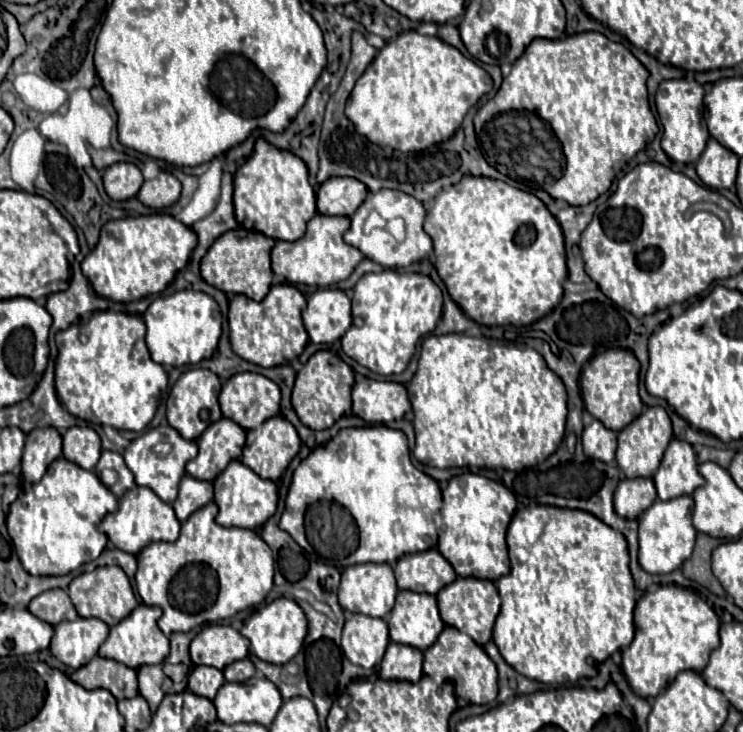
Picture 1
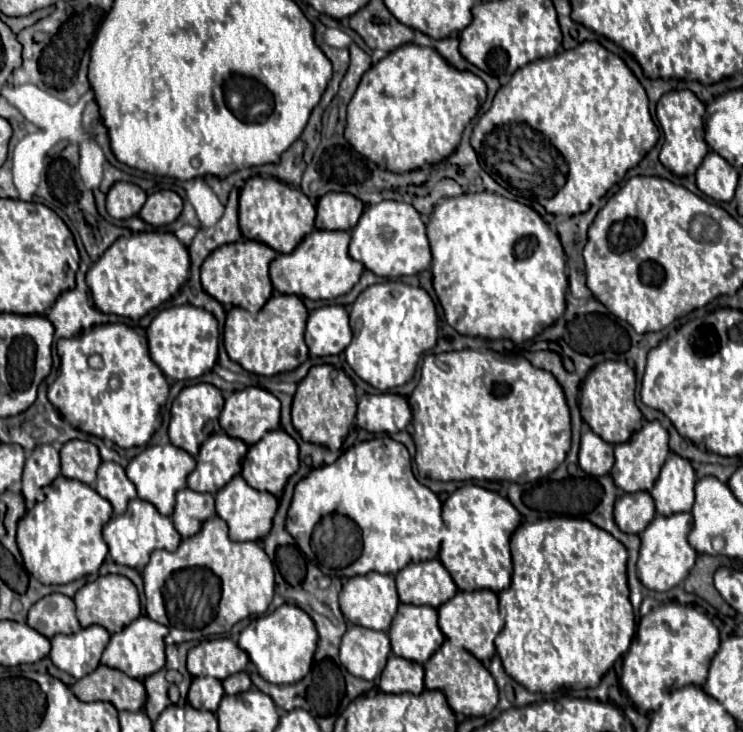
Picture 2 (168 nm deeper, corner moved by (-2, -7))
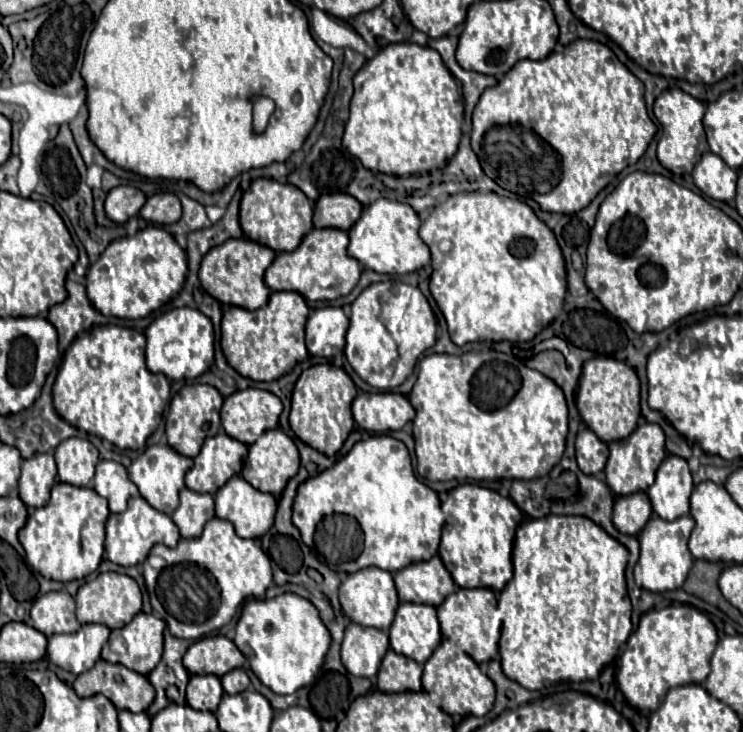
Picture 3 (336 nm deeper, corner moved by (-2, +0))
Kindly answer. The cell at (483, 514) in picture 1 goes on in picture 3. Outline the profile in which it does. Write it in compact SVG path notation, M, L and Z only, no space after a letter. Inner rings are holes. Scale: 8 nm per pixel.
M463 483L449 491L441 505L445 513L445 525L439 545L439 557L459 587L487 587L501 591L513 577L511 547L515 529L523 519L521 509L497 491L479 487L475 483Z

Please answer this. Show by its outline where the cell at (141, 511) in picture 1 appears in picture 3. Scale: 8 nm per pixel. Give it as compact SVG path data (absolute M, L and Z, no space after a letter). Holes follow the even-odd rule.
M131 497L129 507L119 515L109 515L107 519L107 539L105 539L105 553L107 559L117 565L141 565L151 547L157 543L163 543L167 547L175 547L179 541L179 527L173 523L173 519L157 509L153 509L143 497Z

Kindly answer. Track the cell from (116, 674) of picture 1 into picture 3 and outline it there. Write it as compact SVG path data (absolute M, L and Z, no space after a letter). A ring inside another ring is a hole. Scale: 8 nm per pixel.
M99 659L93 669L77 675L77 679L75 679L75 683L73 683L73 689L75 689L75 693L77 693L79 697L91 697L91 695L101 693L101 695L105 695L107 699L111 699L117 709L127 709L127 711L131 711L131 713L141 713L141 711L145 711L145 709L151 705L153 697L155 697L155 689L153 689L153 685L147 681L145 675L135 673L135 671L127 669L125 665L109 663L109 661L103 661L103 659Z

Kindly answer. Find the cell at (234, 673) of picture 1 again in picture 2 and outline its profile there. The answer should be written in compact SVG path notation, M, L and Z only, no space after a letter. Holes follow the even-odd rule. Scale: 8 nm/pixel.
M237 672L223 680L223 688L227 694L239 694L239 692L245 692L251 688L251 680L245 672Z

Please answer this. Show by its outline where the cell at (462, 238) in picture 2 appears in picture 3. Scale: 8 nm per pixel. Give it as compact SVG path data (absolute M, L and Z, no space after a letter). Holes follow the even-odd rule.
M457 193L451 195L447 201L443 201L441 205L437 205L431 215L423 221L421 229L419 229L421 239L427 243L427 247L431 249L431 265L433 265L433 273L431 273L431 293L439 305L439 309L445 315L447 327L449 327L449 335L453 339L455 345L465 345L467 341L513 341L513 343L523 343L523 341L531 341L531 337L535 337L541 329L545 329L563 309L563 299L567 293L567 281L565 281L565 259L563 253L559 249L559 243L555 241L553 231L533 213L533 209L519 201L519 199L509 199L509 197L499 197L497 193ZM449 243L447 251L441 249L441 245Z

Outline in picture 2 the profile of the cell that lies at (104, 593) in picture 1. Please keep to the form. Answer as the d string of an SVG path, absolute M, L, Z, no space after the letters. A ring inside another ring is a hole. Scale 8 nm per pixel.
M107 574L99 576L95 582L85 584L77 594L75 594L75 604L77 604L77 618L83 628L99 624L107 628L111 634L121 632L127 624L131 624L139 614L141 614L141 604L139 604L139 594L137 588L131 580L125 576L117 574Z

